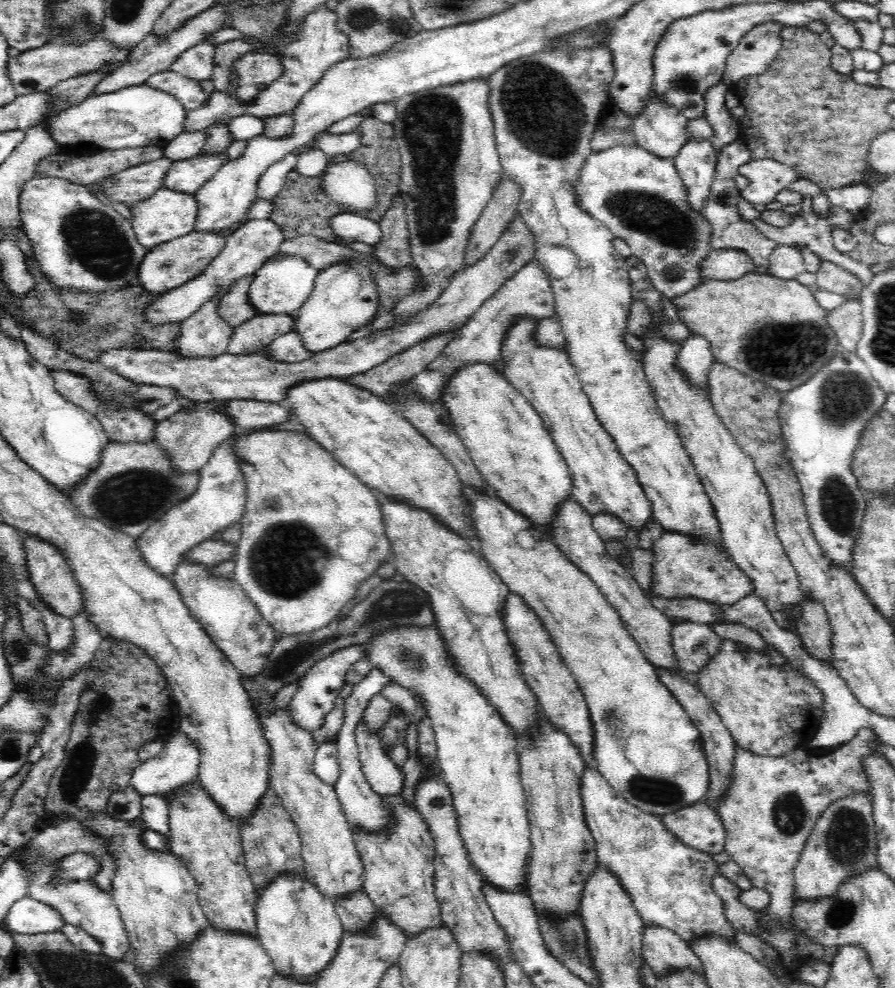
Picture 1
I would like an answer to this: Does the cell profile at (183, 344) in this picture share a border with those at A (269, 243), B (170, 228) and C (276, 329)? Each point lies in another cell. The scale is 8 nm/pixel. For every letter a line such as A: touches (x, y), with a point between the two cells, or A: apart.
A: touches (205, 303)
B: apart
C: touches (228, 340)

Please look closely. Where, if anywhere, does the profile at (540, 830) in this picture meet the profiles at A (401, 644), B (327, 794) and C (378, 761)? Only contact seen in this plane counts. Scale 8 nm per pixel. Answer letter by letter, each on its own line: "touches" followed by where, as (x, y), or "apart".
A: touches (526, 808)
B: apart
C: apart

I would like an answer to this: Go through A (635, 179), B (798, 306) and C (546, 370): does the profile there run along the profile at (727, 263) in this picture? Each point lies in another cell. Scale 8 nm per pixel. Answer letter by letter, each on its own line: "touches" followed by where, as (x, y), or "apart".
A: touches (700, 264)
B: touches (729, 280)
C: apart

